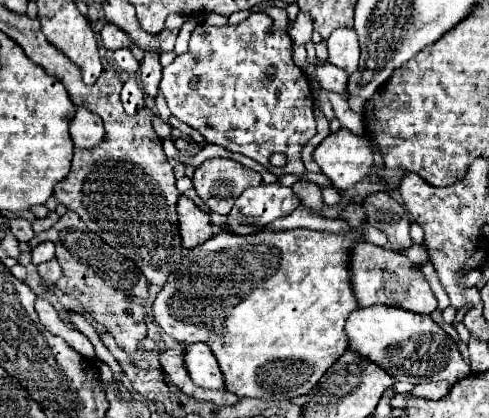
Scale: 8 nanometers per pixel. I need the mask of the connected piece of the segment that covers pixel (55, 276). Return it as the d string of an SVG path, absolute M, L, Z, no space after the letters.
M57 258L47 260L45 264L39 264L39 266L37 266L37 270L39 270L41 278L45 278L45 280L47 280L47 282L51 282L51 284L55 284L55 282L61 278L61 266L59 266Z

